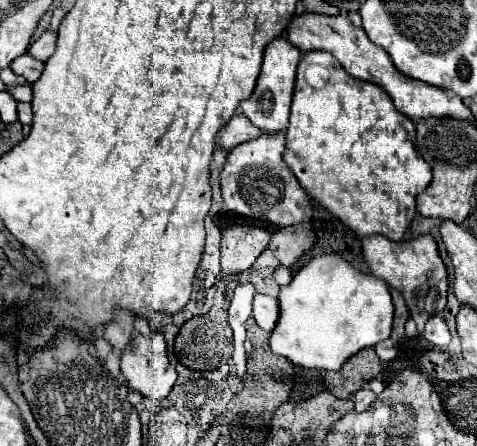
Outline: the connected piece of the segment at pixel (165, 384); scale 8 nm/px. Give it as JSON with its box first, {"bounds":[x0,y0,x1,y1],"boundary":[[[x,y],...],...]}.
{"bounds":[120,332,176,400],"boundary":[[[152,332],[148,336],[134,334],[128,352],[130,354],[122,354],[122,360],[120,360],[120,370],[122,370],[124,378],[128,380],[128,386],[152,400],[166,398],[176,382],[176,370],[168,362],[166,342],[164,342],[162,334],[160,332]]]}

